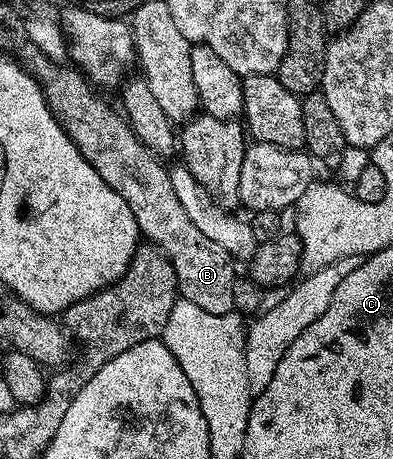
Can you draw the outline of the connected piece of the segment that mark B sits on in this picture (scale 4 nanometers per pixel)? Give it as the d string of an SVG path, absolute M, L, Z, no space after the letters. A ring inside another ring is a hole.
M21 40L17 54L25 69L45 91L50 108L87 164L91 164L91 168L95 168L95 172L107 180L109 187L127 200L137 221L138 231L144 237L146 234L153 241L150 243L169 259L177 273L180 297L191 300L199 308L215 315L230 313L237 279L236 261L229 251L204 236L191 222L172 187L170 171L161 167L164 165L137 139L128 121L118 111L117 115L89 88L90 83L82 73L48 58L35 43L28 40Z

